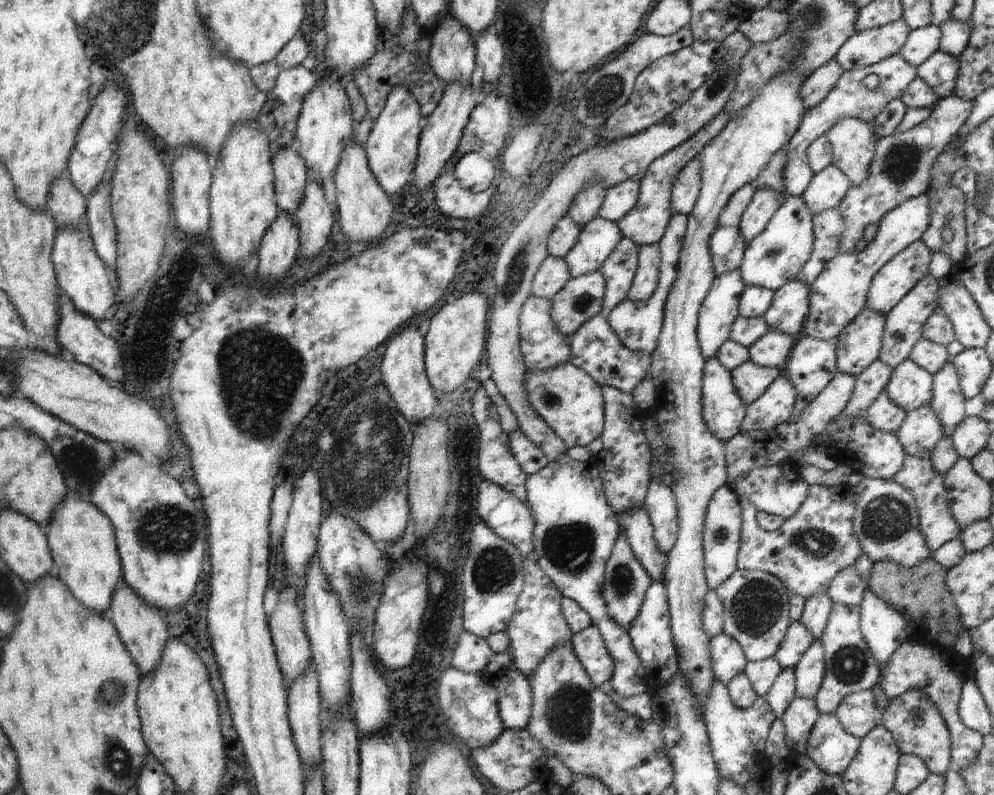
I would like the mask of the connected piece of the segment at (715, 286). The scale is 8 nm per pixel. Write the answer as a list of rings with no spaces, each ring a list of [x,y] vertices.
[[[739,269],[716,276],[706,299],[702,302],[697,321],[697,340],[704,359],[715,358],[718,350],[730,339],[730,326],[739,316],[739,303],[745,290]]]

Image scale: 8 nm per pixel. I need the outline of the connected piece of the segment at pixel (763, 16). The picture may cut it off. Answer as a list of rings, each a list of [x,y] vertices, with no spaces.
[[[762,8],[751,13],[738,25],[738,31],[753,43],[768,42],[781,36],[789,26],[789,16],[778,10]]]

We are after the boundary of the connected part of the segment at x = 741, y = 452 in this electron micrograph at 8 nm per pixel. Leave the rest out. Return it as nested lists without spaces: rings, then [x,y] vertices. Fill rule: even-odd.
[[[838,371],[830,380],[829,386],[822,390],[822,393],[810,404],[798,421],[786,422],[778,426],[774,432],[751,431],[736,434],[732,439],[729,439],[725,444],[727,485],[733,490],[735,482],[755,467],[770,467],[785,461],[793,463],[788,457],[790,454],[815,448],[818,435],[822,434],[826,426],[846,409],[855,381],[856,377]]]

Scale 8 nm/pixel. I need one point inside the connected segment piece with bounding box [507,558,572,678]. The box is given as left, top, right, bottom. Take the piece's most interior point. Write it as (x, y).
(537, 625)

